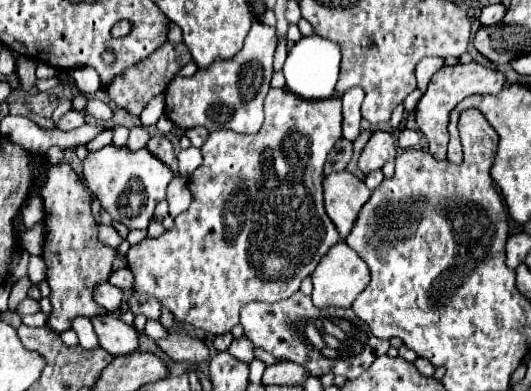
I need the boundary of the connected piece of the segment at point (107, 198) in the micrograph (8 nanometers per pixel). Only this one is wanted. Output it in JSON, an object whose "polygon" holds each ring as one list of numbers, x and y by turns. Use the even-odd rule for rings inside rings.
{"polygon":[[106,145,98,151,90,151,82,163,82,169,84,183,92,197,100,201,110,219,124,223,128,229,148,229,154,207,166,199,166,189,174,179,172,167,154,157,148,149,130,151,128,147,116,145],[130,203,136,203,136,217,130,215]]}

